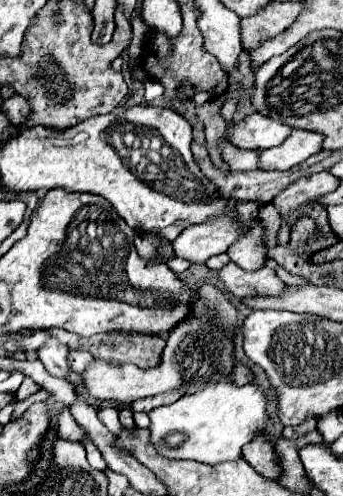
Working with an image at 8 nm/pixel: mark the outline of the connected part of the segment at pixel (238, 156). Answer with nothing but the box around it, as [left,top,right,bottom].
[223,141,259,171]

